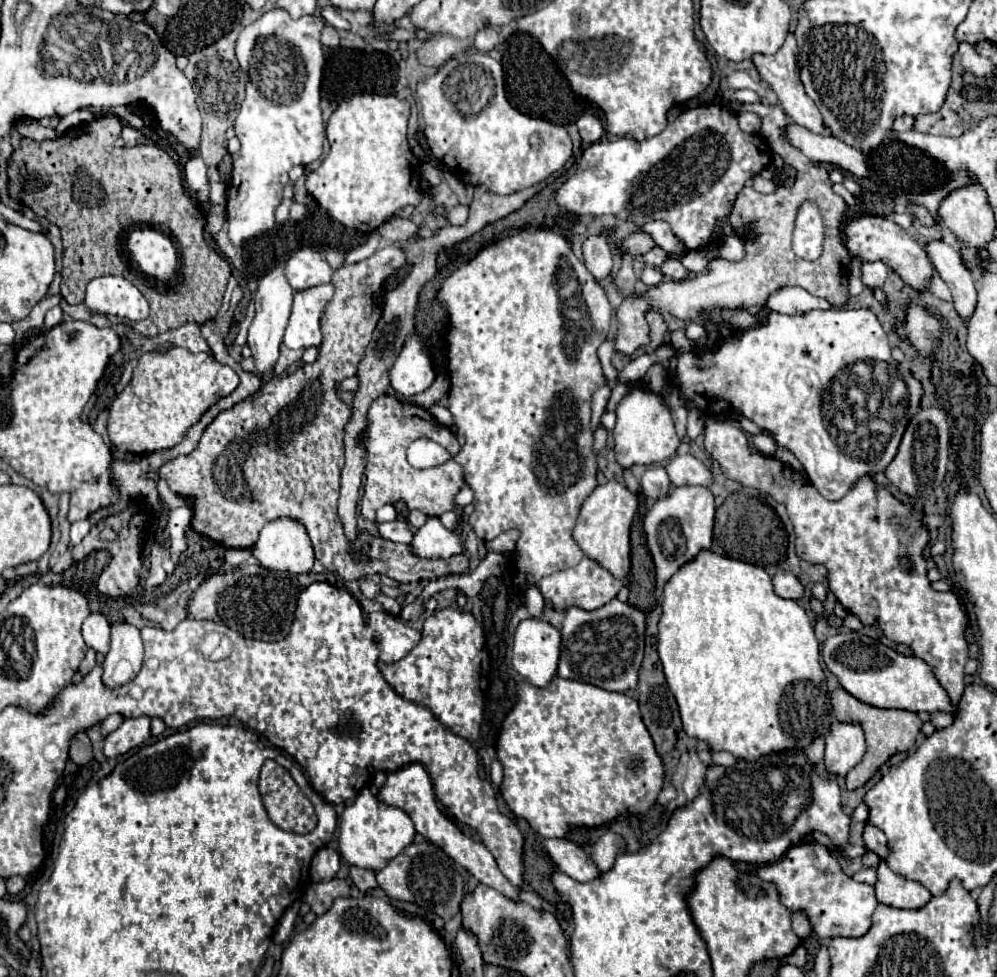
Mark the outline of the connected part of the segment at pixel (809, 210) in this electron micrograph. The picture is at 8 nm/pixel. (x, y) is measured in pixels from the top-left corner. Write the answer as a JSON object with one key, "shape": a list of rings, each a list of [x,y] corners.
{"shape":[[[804,202],[804,206],[800,208],[800,214],[796,218],[792,248],[804,260],[816,260],[820,256],[822,216],[814,202]]]}

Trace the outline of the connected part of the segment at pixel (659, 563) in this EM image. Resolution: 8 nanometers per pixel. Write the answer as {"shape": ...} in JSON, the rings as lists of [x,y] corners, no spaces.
{"shape":[[[682,486],[674,488],[672,494],[660,498],[644,518],[644,530],[648,536],[648,548],[656,566],[656,588],[662,592],[664,584],[684,566],[694,560],[702,550],[712,544],[714,524],[714,496],[704,486]]]}

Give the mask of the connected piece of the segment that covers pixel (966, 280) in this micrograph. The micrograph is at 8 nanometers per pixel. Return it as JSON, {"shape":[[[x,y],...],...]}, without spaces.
{"shape":[[[942,240],[928,242],[926,250],[928,250],[932,264],[936,266],[936,270],[940,272],[940,276],[944,278],[944,282],[948,284],[948,288],[952,292],[954,310],[958,312],[958,316],[964,322],[968,322],[974,314],[978,300],[976,300],[976,288],[974,288],[972,272],[964,264],[962,252],[952,248],[950,244],[946,244]]]}

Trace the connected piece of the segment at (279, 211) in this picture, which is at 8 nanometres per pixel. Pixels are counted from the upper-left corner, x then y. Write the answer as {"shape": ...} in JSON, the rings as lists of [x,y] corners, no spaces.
{"shape":[[[283,199],[280,206],[276,208],[276,224],[284,224],[284,222],[288,222],[290,219],[290,208],[292,206],[292,199]]]}

